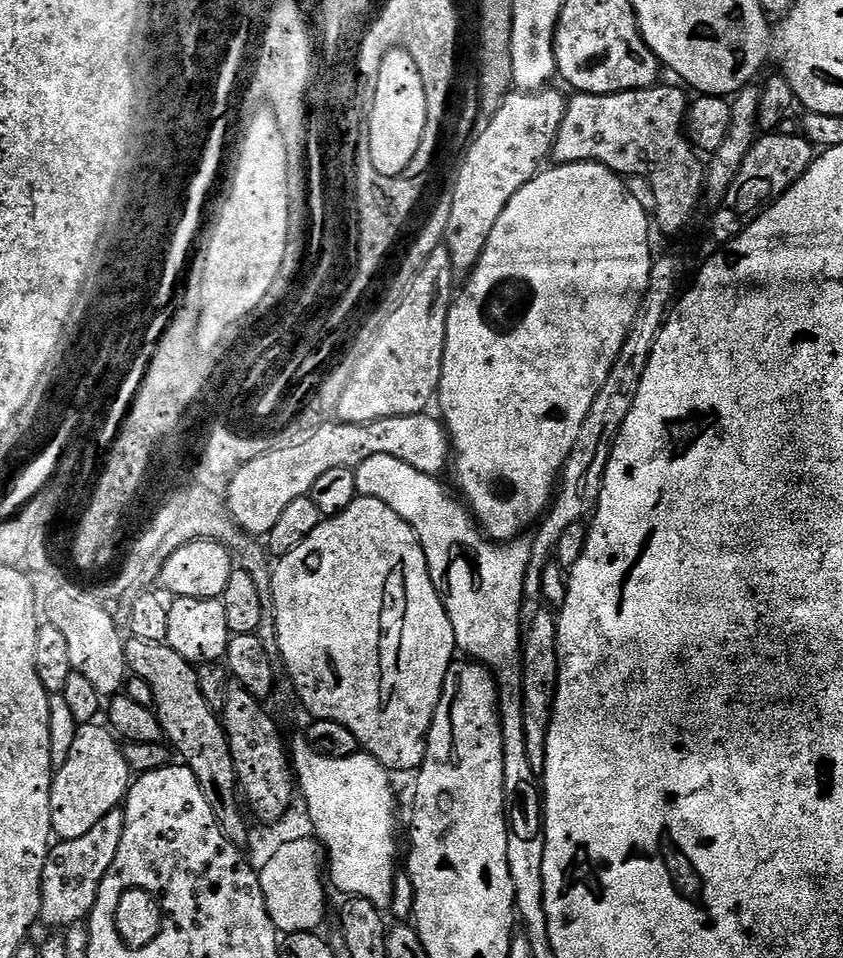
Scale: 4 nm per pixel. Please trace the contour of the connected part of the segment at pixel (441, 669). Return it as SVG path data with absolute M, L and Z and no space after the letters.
M357 495L356 501L336 516L321 519L318 530L302 542L290 554L279 557L272 569L272 593L274 594L274 610L278 626L278 645L281 646L282 657L292 675L293 682L299 692L299 699L304 711L318 720L342 722L354 738L358 738L361 749L373 756L383 768L396 772L408 772L419 769L424 762L428 749L428 731L432 728L434 714L438 710L438 702L442 698L442 690L446 682L448 668L454 662L452 655L457 655L454 626L450 626L450 618L440 601L440 595L434 590L430 570L426 562L426 554L414 534L414 530L386 502L378 502L378 498Z

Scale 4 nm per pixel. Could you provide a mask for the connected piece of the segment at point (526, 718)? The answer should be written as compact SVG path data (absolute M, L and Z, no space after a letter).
M541 610L527 621L526 631L522 636L522 659L524 661L522 719L526 725L526 758L530 758L530 766L534 766L537 774L543 773L546 762L546 738L552 721L552 708L556 704L556 687L560 673L556 622L557 617L551 611Z

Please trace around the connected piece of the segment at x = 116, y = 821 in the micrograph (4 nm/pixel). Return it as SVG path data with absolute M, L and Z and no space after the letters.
M123 807L110 810L94 830L82 834L77 840L60 840L48 849L46 866L42 870L42 906L40 920L48 930L64 930L71 924L87 921L92 915L92 907L98 898L98 890L102 886L102 878L106 878L106 870L114 862L118 854L118 846L122 842L124 829Z

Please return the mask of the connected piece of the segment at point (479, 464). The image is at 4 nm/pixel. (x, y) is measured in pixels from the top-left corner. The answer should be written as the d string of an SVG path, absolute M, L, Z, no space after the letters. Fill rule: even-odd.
M556 164L550 168L537 172L529 184L524 184L522 190L518 190L518 194L510 198L506 210L502 210L502 218L498 218L494 230L490 230L490 242L486 242L486 250L482 250L478 266L467 277L468 285L465 286L464 293L455 297L452 309L448 312L438 389L439 415L452 441L456 484L464 495L463 503L484 535L493 542L517 539L523 533L520 532L523 528L530 527L532 523L535 525L548 512L554 500L558 477L570 458L570 450L574 450L574 442L578 442L582 422L586 422L586 414L590 414L590 406L594 406L598 390L602 390L606 378L610 378L616 360L625 351L627 332L634 322L643 295L646 294L654 261L652 240L648 237L650 214L638 203L638 198L630 194L627 183L621 177L601 164Z

